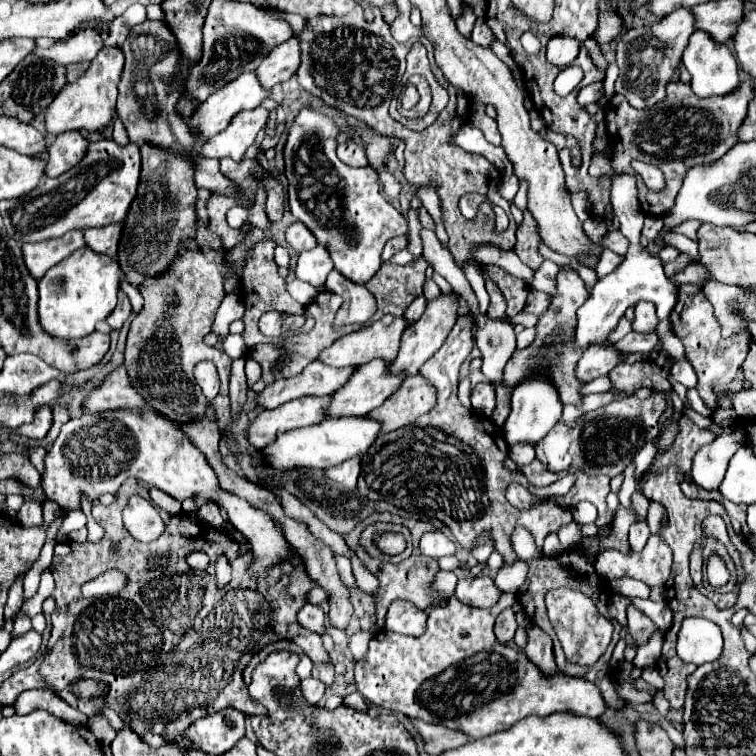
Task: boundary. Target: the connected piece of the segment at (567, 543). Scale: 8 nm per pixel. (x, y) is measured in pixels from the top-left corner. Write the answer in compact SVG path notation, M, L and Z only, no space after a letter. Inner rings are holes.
M573 521L573 523L569 523L567 527L563 527L563 529L559 531L559 539L561 539L563 549L577 547L577 545L579 545L579 541L581 541L581 535L579 535L579 525Z

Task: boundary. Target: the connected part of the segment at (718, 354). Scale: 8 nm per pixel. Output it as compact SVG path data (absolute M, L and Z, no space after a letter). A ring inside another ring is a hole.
M679 285L679 297L671 313L671 323L673 331L685 345L685 357L689 359L699 377L697 391L703 397L705 405L711 409L711 405L715 405L717 389L727 387L735 379L735 373L741 367L741 363L745 361L749 351L749 339L743 333L733 335L731 339L721 337L721 327L713 315L713 307L699 285Z

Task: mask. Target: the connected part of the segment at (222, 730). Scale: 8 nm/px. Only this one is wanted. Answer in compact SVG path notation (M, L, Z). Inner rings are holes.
M231 707L221 709L215 715L195 721L187 729L187 735L191 743L195 743L205 753L223 755L245 737L245 715Z

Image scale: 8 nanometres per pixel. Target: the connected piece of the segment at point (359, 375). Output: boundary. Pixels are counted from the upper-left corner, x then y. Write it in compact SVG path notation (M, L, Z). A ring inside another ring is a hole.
M381 359L357 367L343 389L331 395L327 417L363 417L395 393L403 379L403 375L389 375L389 365Z

